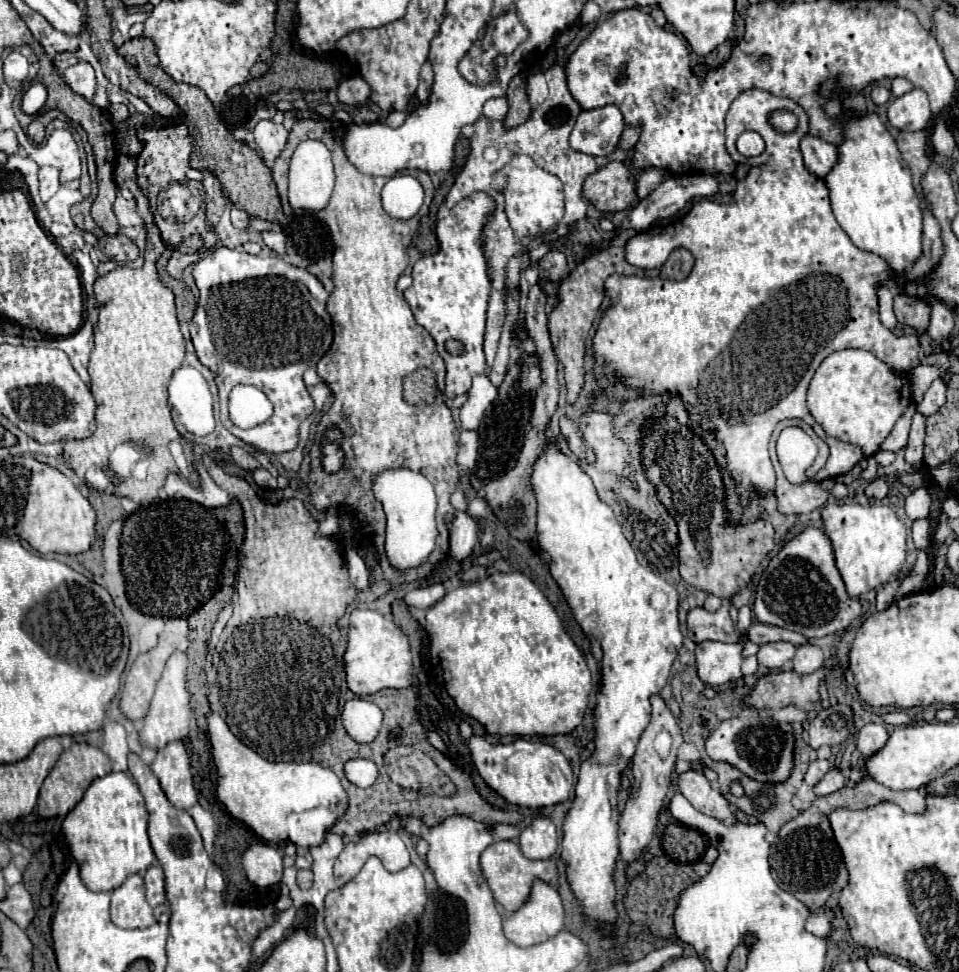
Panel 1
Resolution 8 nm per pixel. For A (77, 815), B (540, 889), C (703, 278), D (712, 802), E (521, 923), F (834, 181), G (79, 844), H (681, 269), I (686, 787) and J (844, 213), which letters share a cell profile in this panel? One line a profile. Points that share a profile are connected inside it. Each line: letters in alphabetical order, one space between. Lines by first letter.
A G
B E
C
D I
F J
H

